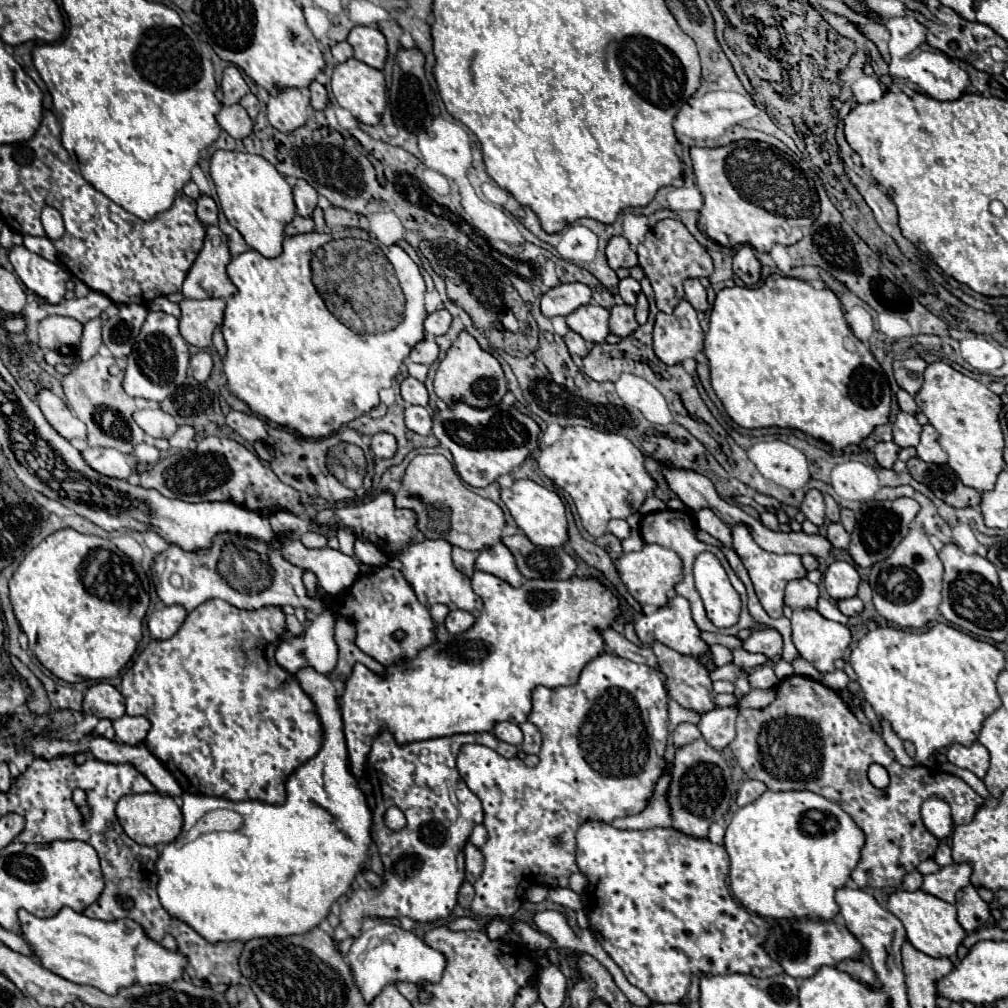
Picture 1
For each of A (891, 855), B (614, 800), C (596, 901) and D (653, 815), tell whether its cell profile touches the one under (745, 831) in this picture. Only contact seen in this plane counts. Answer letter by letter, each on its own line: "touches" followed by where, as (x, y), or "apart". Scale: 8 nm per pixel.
A: touches (840, 807)
B: apart
C: touches (732, 894)
D: apart

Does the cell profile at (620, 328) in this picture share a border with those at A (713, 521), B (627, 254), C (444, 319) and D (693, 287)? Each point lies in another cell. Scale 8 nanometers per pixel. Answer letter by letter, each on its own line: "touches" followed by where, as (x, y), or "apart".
A: apart
B: apart
C: apart
D: apart

